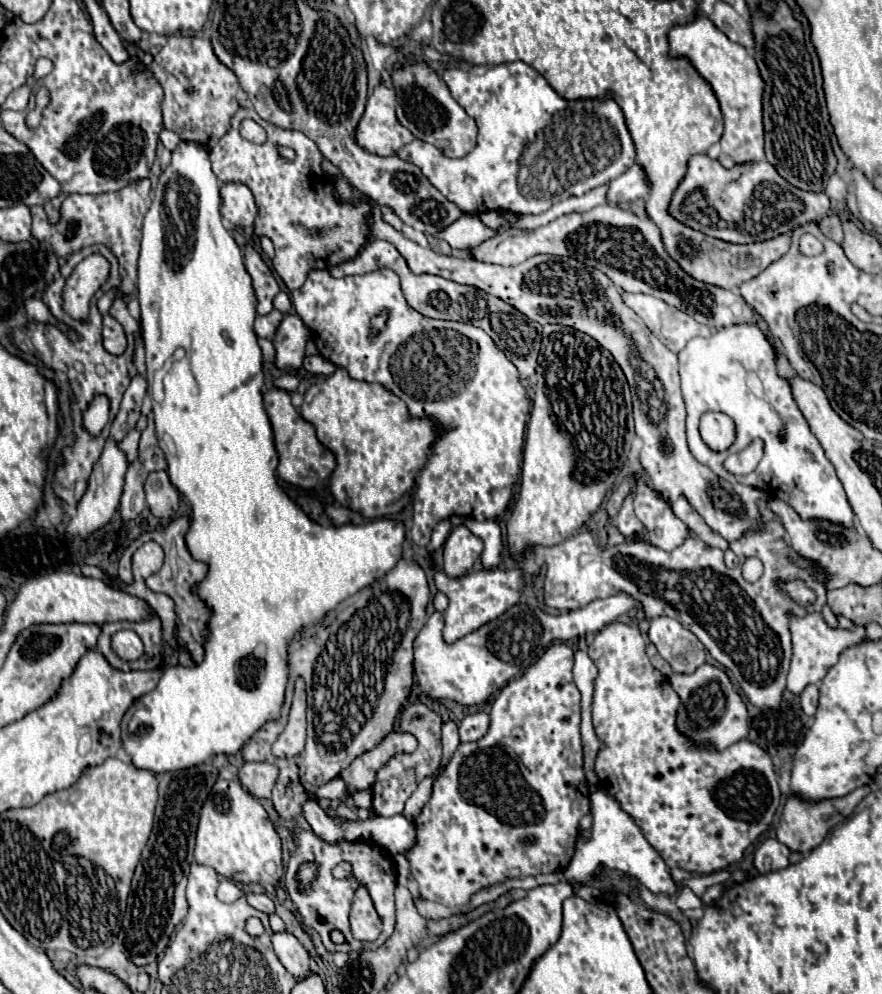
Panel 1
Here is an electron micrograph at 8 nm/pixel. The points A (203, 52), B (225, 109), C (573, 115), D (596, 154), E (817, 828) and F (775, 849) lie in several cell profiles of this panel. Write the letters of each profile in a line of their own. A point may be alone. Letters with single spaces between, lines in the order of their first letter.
A B
C D
E
F

